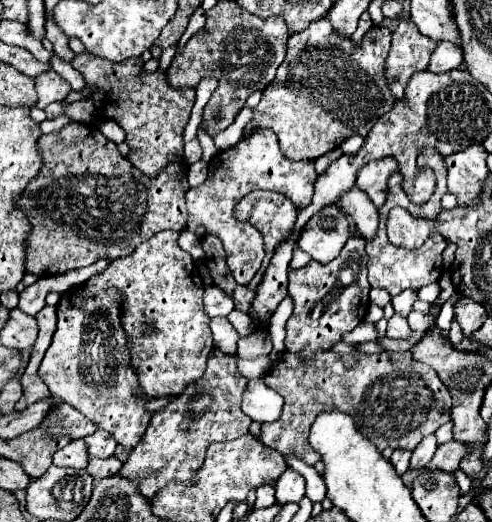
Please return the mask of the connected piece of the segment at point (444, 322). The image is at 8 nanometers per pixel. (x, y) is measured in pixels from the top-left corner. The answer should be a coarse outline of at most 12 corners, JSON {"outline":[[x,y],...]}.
{"outline":[[452,299],[438,315],[438,329],[448,337],[452,325]]}

